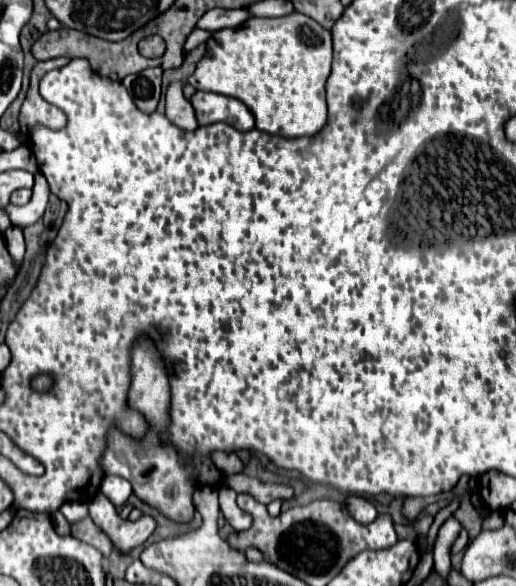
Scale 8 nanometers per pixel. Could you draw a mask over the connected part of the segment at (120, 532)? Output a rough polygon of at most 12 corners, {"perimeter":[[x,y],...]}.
{"perimeter":[[102,493],[88,503],[92,521],[122,555],[142,545],[156,527],[148,515],[120,519]]}

